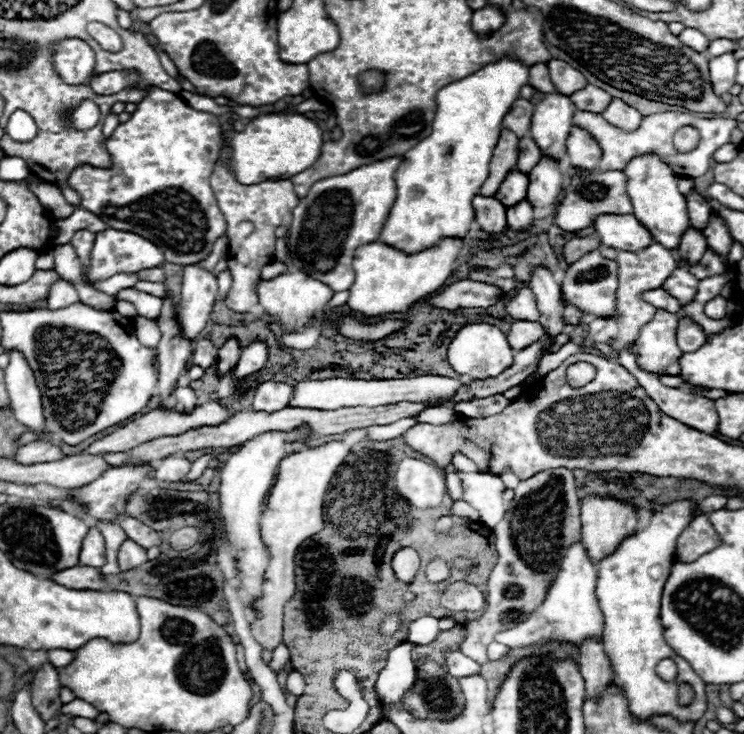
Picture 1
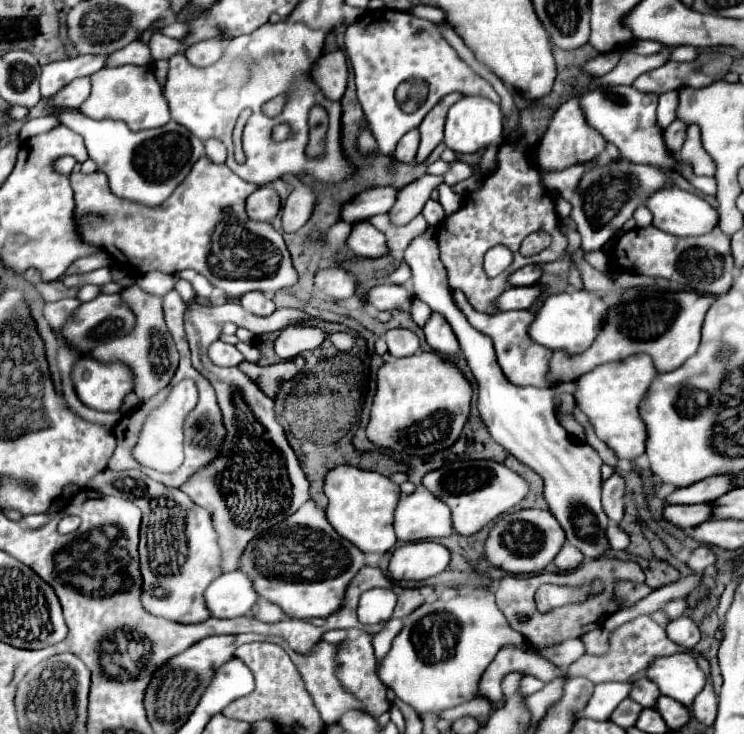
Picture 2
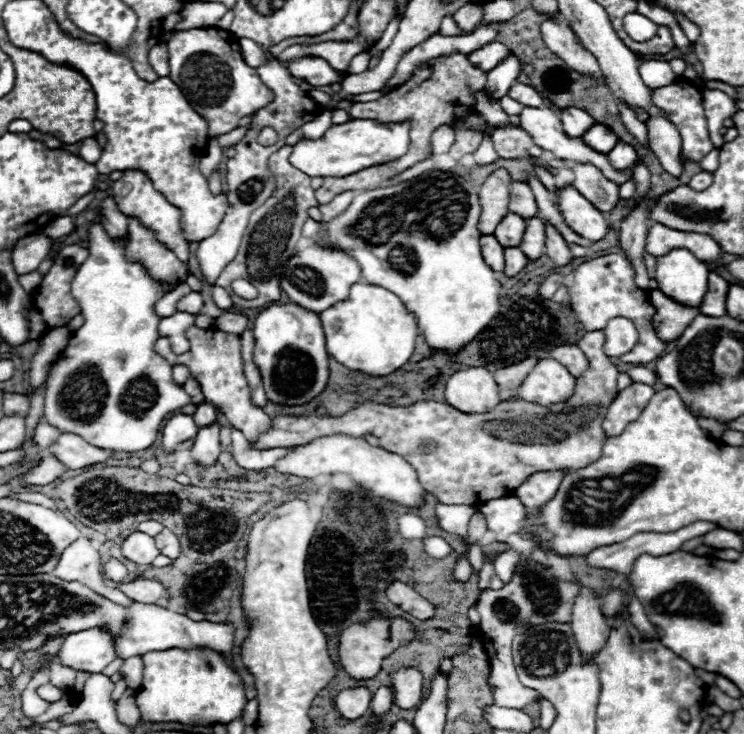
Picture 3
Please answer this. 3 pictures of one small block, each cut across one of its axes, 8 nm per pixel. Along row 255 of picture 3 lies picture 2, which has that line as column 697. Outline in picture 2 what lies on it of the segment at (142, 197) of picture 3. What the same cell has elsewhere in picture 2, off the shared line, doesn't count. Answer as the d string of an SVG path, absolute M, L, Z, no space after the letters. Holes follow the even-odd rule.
M606 86L596 88L594 92L586 92L580 100L582 110L586 114L586 120L590 126L594 126L608 142L612 142L622 158L638 164L650 164L668 168L672 172L678 172L684 176L694 188L698 188L704 194L716 194L716 180L706 176L696 176L688 164L678 162L678 158L666 148L662 140L662 128L656 122L656 106L658 106L658 94L644 94L634 90L632 86Z

